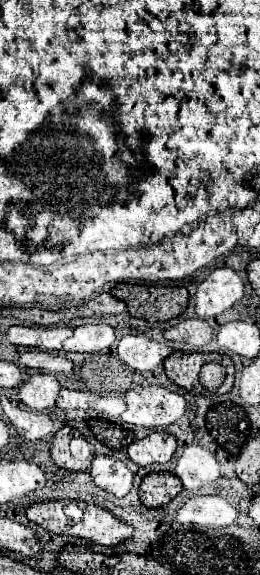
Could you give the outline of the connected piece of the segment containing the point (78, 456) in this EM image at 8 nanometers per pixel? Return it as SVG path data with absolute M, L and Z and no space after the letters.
M63 426L51 444L51 458L59 468L83 472L95 458L93 446L81 436L79 430Z

